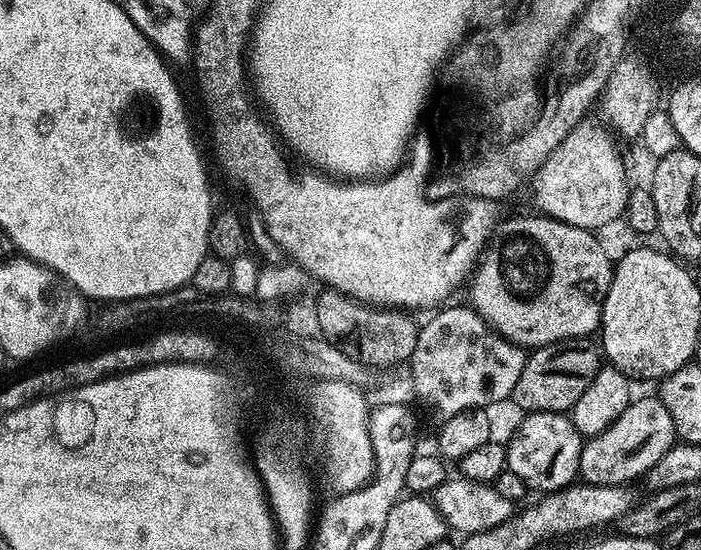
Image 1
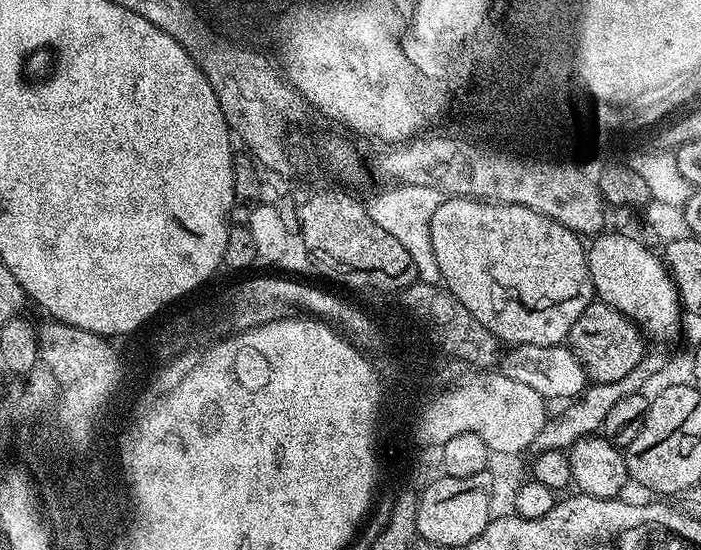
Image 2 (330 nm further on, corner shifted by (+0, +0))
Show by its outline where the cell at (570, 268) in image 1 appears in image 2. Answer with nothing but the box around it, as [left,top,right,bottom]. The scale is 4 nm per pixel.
[430,196,593,345]

